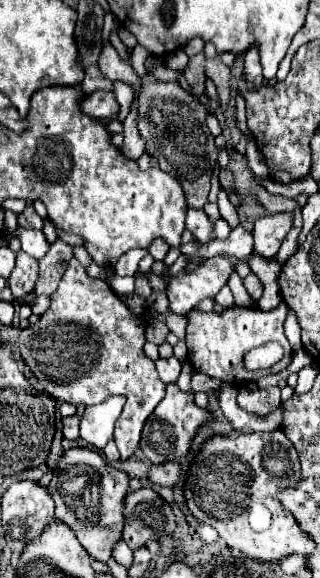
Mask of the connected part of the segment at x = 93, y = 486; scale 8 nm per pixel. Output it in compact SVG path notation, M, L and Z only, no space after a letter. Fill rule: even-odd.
M88 448L64 450L52 470L48 494L54 500L54 514L76 534L82 548L98 562L110 558L112 546L122 538L122 500L128 494L128 474L112 468L100 452Z

